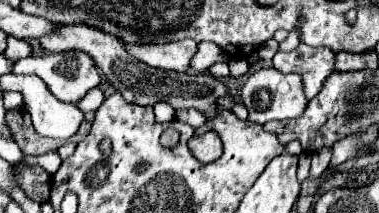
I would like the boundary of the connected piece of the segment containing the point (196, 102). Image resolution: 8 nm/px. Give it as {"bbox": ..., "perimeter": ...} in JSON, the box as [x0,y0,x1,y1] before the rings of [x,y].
{"bbox":[41,24,229,120],"perimeter":[[[67,24],[57,28],[53,36],[43,36],[41,46],[51,50],[51,52],[69,52],[69,50],[79,50],[89,54],[97,68],[103,72],[103,76],[111,82],[111,86],[123,94],[125,100],[133,104],[143,104],[143,106],[153,106],[157,102],[167,102],[175,110],[189,110],[195,108],[199,110],[207,120],[213,120],[219,116],[219,98],[229,94],[229,88],[215,76],[211,74],[179,74],[179,72],[167,72],[159,68],[149,68],[147,64],[141,64],[137,58],[133,58],[125,44],[97,28],[89,28],[85,24]]]}

